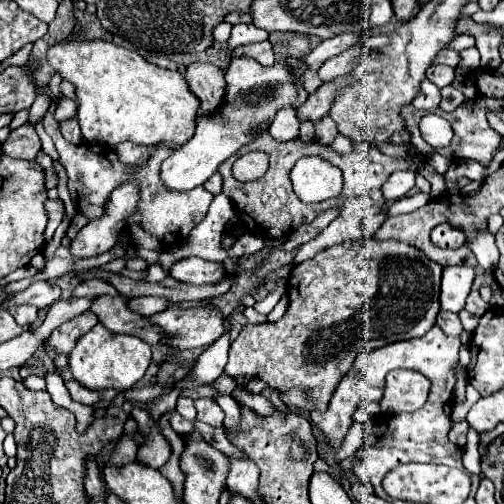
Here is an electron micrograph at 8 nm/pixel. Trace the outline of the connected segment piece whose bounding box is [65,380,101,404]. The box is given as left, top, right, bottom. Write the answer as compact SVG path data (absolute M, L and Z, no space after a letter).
M67 380L65 386L67 386L67 390L69 390L69 394L71 394L71 398L73 398L75 402L81 402L81 404L97 404L97 402L101 400L99 392L93 392L93 390L89 390L89 388L83 388L83 386L79 386L79 382L75 382L75 380Z

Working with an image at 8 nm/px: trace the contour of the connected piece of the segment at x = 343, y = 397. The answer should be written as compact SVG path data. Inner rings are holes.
M349 372L337 386L325 412L313 412L311 422L333 450L343 446L343 440L353 424L353 412L357 408L357 394L353 390L353 372Z

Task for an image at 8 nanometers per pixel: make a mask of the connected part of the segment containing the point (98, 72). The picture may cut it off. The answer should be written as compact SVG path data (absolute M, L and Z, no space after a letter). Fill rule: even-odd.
M71 40L59 42L47 50L47 62L59 72L59 76L75 86L77 94L77 116L81 118L81 132L85 140L105 146L117 146L125 140L135 144L165 144L165 146L181 146L193 136L195 116L199 110L197 96L189 90L183 74L163 70L151 62L147 62L141 54L117 46L105 40Z

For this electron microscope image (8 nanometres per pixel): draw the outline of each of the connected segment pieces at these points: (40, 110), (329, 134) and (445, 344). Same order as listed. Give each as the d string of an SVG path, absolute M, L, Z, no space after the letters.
M39 94L39 96L35 98L35 102L33 102L31 110L29 110L29 122L33 122L33 124L35 124L35 122L39 122L39 120L45 116L47 108L49 108L49 96Z
M327 116L327 118L323 118L323 120L317 124L315 132L317 132L317 142L319 142L319 144L323 144L323 146L331 146L331 144L333 144L333 140L335 140L335 136L339 134L339 130L337 130L335 122L333 122L329 116Z
M435 324L425 336L419 336L415 340L401 340L401 342L357 356L355 370L359 374L359 380L363 380L370 386L383 388L385 376L397 368L417 370L423 376L427 376L431 382L429 400L419 412L389 416L387 428L381 432L379 442L371 448L363 448L357 452L357 456L361 456L361 462L355 466L355 474L361 482L373 486L377 496L387 498L381 482L391 468L403 462L431 462L431 464L455 466L461 470L465 468L461 462L461 448L451 444L447 438L451 428L451 402L453 402L453 390L455 390L453 366L455 362L459 362L459 348L461 348L461 340L445 336L443 330Z

